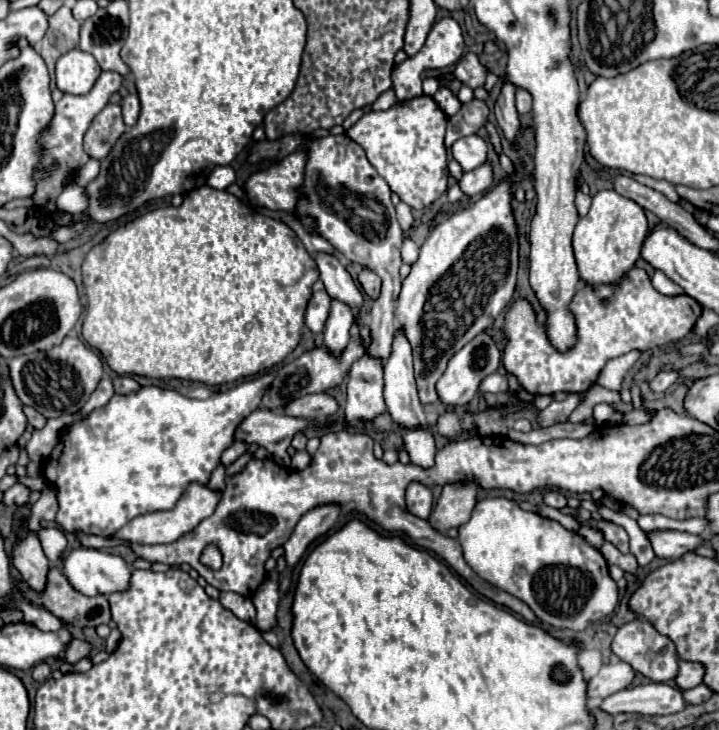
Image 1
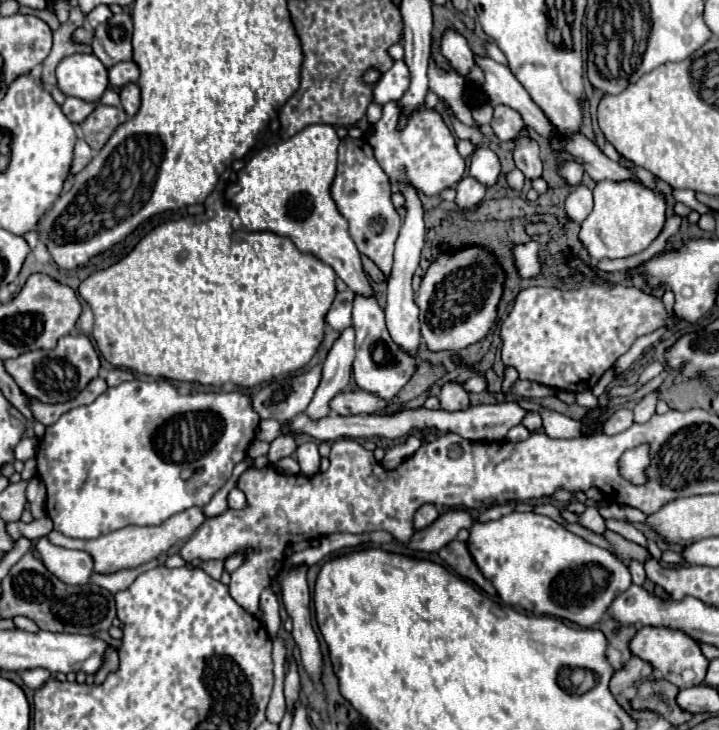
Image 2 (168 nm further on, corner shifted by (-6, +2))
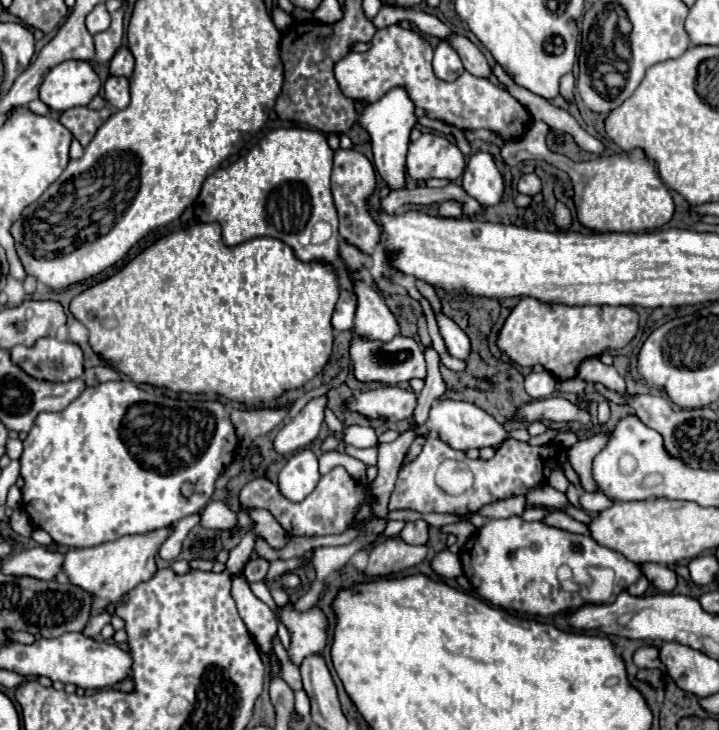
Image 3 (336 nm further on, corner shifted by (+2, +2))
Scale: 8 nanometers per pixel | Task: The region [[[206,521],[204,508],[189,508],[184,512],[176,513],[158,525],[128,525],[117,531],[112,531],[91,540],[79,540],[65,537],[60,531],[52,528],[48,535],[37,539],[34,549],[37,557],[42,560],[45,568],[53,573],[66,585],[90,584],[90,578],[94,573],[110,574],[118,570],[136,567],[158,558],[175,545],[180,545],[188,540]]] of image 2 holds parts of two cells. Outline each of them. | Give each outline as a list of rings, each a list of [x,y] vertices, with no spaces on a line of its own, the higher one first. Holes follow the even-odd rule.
[[[195,507],[176,513],[176,516],[169,517],[167,521],[163,521],[158,525],[128,525],[96,539],[79,540],[65,537],[64,534],[54,530],[54,528],[49,531],[46,537],[54,545],[88,552],[93,559],[94,572],[96,574],[110,574],[122,569],[135,568],[158,558],[161,554],[165,554],[165,552],[170,552],[173,546],[180,545],[180,543],[188,540],[202,526],[204,521],[206,521],[204,508]]]
[[[41,536],[37,541],[34,546],[37,557],[61,582],[66,585],[90,584],[95,572],[92,556],[88,552],[54,545],[46,536]]]

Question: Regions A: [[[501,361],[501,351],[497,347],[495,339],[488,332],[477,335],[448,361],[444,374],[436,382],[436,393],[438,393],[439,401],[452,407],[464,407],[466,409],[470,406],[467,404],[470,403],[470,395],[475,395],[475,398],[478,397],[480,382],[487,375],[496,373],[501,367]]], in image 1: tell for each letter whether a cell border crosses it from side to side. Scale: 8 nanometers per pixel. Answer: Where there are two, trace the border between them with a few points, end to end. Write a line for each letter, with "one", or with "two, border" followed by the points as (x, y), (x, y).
A: one

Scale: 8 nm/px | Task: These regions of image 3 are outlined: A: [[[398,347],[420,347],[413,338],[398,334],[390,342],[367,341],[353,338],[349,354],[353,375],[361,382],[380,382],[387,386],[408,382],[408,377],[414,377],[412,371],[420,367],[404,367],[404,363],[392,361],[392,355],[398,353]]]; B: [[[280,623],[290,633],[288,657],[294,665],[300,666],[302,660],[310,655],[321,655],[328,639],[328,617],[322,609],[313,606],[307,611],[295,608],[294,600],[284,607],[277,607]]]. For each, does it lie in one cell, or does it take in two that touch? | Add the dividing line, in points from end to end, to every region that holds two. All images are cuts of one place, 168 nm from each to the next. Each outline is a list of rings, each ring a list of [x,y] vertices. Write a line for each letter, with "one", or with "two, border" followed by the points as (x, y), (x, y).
A: one
B: one

